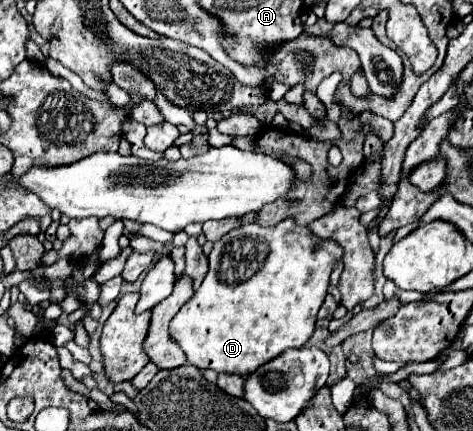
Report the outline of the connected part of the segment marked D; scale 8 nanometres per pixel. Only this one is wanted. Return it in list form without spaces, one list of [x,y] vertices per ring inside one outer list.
[[[283,219],[273,227],[263,227],[259,223],[237,227],[213,245],[209,271],[195,295],[173,317],[169,327],[171,335],[185,351],[189,365],[245,377],[285,349],[299,349],[305,345],[313,335],[317,311],[327,295],[329,275],[339,261],[343,261],[343,247],[339,247],[337,241],[313,237],[311,229],[297,225],[295,219]]]

